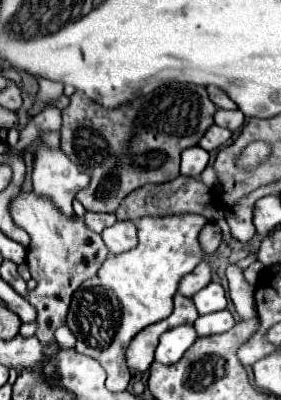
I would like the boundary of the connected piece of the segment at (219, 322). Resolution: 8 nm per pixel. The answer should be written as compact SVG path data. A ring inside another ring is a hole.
M223 309L223 311L215 311L209 315L203 315L195 321L195 331L199 337L207 337L213 333L225 333L235 325L235 319L231 315L231 311Z

